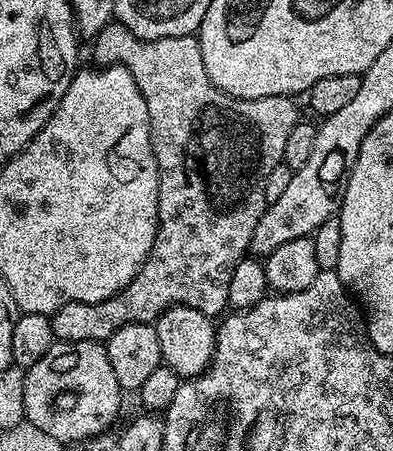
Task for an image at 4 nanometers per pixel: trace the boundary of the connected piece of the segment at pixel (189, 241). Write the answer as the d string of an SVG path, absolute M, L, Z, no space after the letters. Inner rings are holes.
M112 20L101 28L101 32L96 34L93 39L95 45L95 62L96 67L101 66L124 66L137 80L137 88L147 105L149 120L151 121L151 136L153 139L153 149L157 168L159 169L159 227L153 248L145 260L143 267L133 276L133 280L121 292L109 296L109 300L101 300L97 304L85 304L84 302L70 302L65 304L61 309L50 315L51 327L55 333L56 339L61 342L101 342L106 343L108 338L117 332L117 328L125 328L129 324L146 322L154 324L171 306L188 306L197 308L197 312L208 316L222 315L228 309L227 301L229 300L229 280L233 277L233 268L251 249L253 240L253 228L257 228L257 220L261 220L264 210L267 208L265 196L265 180L269 172L273 172L276 164L283 160L285 152L285 139L289 137L289 132L301 120L301 114L295 107L296 99L291 96L265 96L257 100L245 100L244 98L234 98L225 92L218 90L209 80L209 72L205 72L205 60L201 60L201 48L199 39L195 34L186 34L185 36L169 36L161 40L145 40L138 38L125 24L118 20Z

